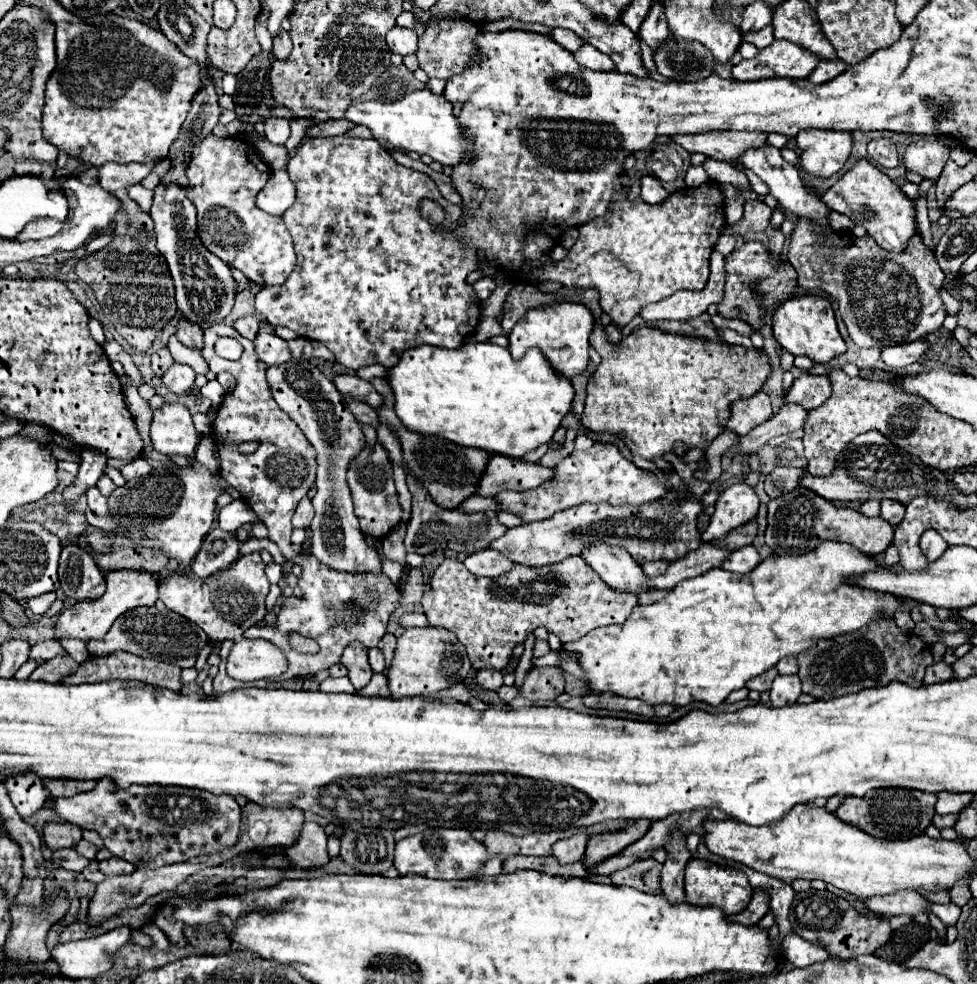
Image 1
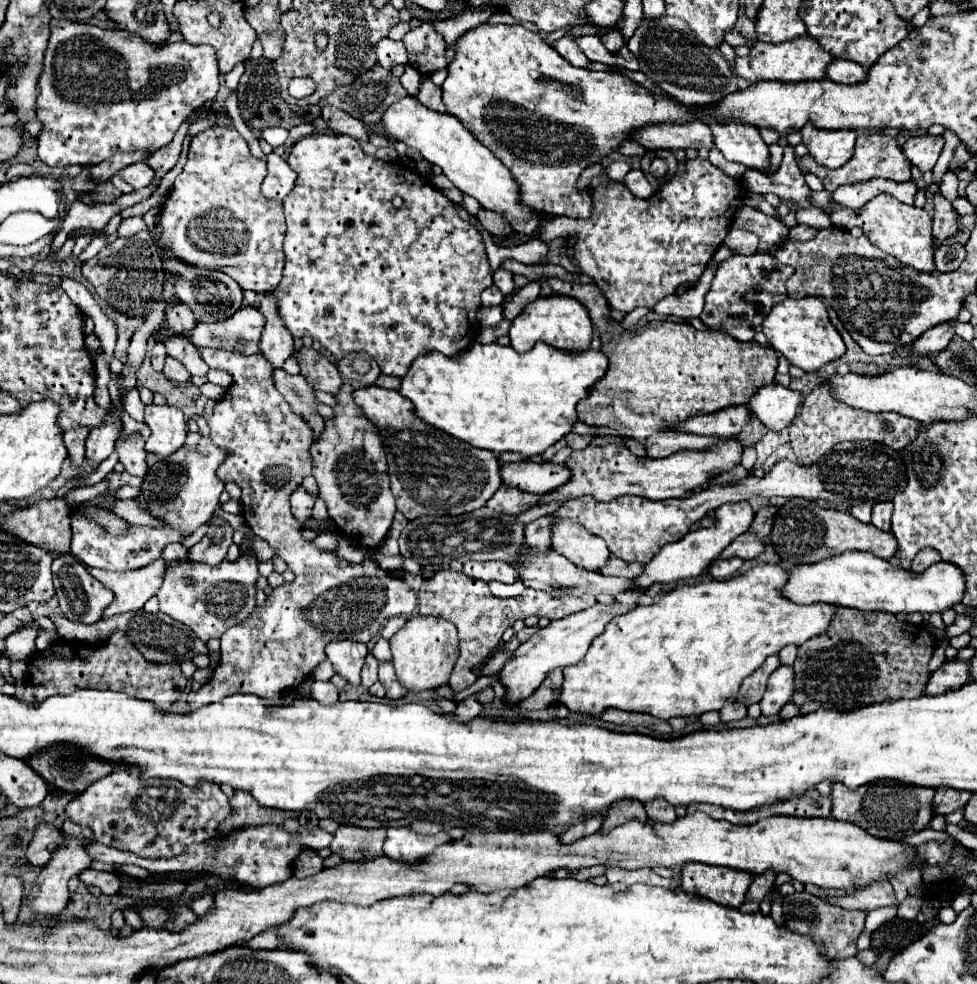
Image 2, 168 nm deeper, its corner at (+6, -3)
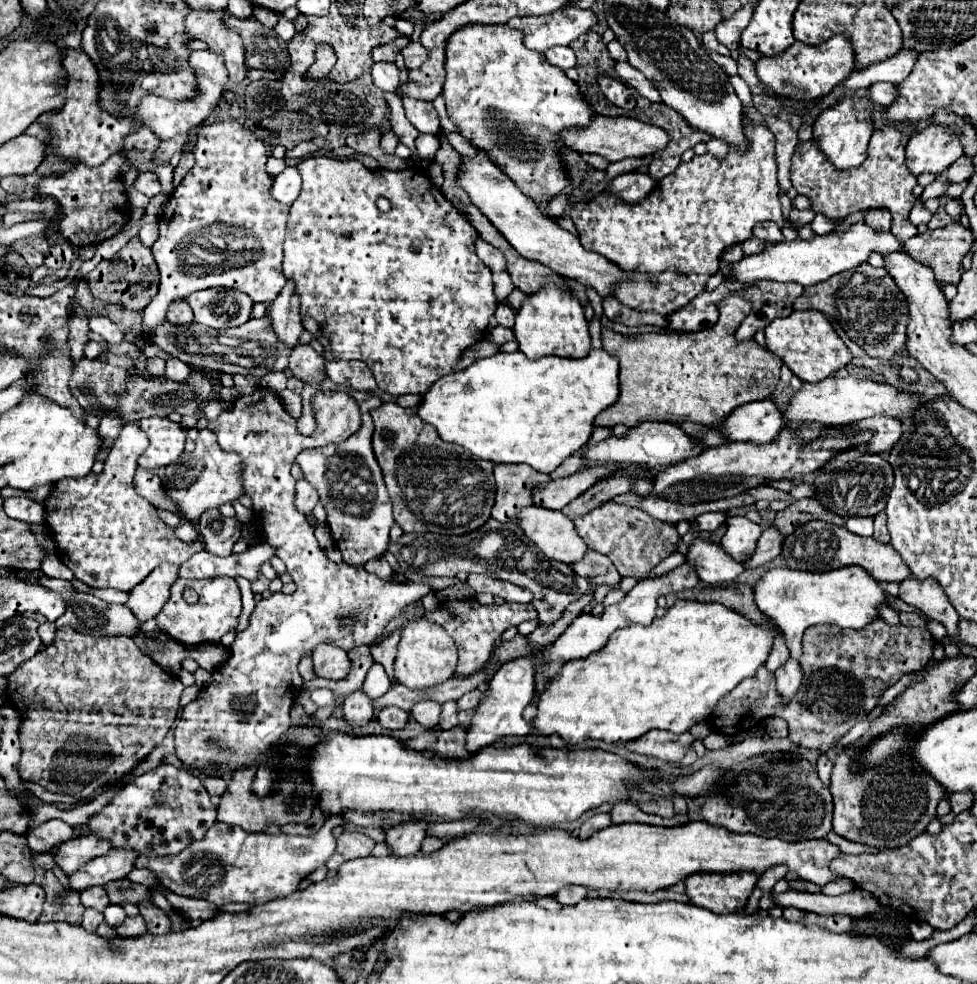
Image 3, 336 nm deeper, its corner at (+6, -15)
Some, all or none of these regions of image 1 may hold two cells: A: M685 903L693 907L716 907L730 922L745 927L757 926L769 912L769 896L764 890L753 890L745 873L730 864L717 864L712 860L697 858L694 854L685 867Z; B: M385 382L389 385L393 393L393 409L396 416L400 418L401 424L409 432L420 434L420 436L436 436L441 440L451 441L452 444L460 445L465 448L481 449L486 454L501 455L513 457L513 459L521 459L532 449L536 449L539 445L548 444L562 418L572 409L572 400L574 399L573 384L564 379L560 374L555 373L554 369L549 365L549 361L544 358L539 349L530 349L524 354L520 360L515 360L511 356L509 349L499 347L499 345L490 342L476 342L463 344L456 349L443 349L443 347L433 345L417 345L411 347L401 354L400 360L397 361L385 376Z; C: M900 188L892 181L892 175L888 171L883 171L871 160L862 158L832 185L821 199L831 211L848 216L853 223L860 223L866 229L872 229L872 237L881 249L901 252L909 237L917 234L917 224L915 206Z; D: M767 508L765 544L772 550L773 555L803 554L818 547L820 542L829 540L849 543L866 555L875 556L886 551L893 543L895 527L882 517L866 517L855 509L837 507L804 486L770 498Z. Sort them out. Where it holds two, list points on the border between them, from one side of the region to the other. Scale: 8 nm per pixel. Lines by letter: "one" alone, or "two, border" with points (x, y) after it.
A: two, border (754, 891), (746, 906), (728, 917)
B: one
C: one
D: one

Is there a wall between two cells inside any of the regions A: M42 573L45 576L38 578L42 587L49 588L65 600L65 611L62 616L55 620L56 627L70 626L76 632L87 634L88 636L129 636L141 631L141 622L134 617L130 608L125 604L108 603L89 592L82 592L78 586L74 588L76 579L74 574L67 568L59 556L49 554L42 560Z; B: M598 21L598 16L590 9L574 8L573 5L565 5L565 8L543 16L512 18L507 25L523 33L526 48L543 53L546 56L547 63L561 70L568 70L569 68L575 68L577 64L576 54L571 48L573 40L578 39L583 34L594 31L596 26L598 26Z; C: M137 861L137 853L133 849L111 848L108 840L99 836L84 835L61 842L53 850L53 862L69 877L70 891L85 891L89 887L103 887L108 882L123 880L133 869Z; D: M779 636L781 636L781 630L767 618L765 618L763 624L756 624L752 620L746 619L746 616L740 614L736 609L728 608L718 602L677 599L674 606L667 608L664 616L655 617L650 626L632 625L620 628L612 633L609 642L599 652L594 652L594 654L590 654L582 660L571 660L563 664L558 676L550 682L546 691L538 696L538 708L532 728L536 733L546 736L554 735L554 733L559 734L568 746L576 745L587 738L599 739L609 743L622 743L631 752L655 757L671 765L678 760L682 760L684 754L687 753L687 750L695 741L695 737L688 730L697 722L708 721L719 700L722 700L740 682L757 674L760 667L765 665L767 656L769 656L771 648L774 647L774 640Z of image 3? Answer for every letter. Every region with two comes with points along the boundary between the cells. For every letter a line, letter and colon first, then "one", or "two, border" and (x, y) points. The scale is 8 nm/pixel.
A: two, border (45, 575), (65, 578), (74, 582)
B: two, border (570, 45), (564, 46), (559, 44), (542, 52)
C: two, border (111, 849), (103, 855), (95, 856), (88, 863), (83, 864), (74, 871), (69, 877)
D: two, border (688, 732), (674, 733), (664, 729), (653, 728), (636, 738), (622, 743)

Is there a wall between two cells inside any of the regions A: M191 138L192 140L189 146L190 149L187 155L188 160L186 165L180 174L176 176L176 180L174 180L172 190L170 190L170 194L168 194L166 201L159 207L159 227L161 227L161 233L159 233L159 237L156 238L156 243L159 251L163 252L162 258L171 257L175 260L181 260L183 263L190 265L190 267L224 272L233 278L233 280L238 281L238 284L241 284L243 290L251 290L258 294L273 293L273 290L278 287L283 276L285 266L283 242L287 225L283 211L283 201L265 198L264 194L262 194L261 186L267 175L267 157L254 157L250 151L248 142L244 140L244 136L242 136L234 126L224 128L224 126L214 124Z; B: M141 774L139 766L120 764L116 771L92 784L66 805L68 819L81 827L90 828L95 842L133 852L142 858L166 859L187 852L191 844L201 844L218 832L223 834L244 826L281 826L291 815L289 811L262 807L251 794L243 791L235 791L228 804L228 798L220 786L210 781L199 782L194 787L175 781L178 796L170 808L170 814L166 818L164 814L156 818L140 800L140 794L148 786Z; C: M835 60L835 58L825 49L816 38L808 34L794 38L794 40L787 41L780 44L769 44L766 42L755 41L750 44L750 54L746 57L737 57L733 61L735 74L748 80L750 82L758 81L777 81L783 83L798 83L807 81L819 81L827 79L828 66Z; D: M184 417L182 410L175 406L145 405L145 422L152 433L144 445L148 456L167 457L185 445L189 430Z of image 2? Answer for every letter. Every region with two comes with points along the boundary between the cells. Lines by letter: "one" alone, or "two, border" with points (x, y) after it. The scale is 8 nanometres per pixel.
A: one
B: two, border (229, 803), (230, 813), (219, 824), (216, 829), (218, 831)
C: one
D: one

